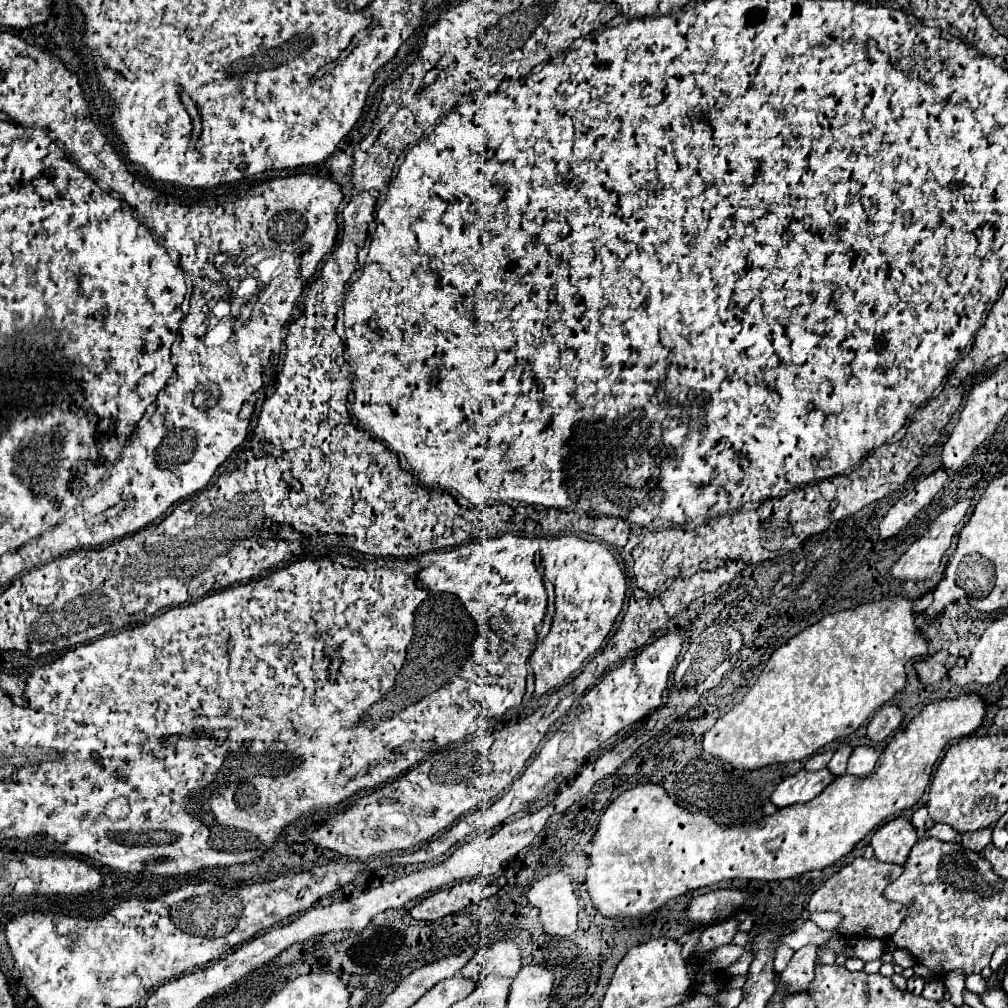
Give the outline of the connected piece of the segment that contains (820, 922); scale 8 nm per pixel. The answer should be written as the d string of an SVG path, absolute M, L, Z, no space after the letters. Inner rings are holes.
M833 912L813 913L810 915L810 919L821 929L836 931L842 921L842 915Z

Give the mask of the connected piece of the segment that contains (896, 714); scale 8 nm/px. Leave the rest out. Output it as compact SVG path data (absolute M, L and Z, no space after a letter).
M883 705L871 719L871 723L867 725L867 737L873 741L883 741L885 737L889 737L891 733L897 731L897 727L903 721L903 713L901 707L897 705Z

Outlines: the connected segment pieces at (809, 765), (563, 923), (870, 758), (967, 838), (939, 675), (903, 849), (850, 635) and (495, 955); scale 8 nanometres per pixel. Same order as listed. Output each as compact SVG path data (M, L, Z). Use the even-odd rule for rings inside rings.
M821 751L821 753L813 755L813 757L809 757L809 761L805 763L805 769L807 769L807 771L819 771L819 769L825 769L827 763L831 761L831 757L833 757L833 751Z
M551 873L533 883L527 899L539 909L539 921L545 933L567 937L577 929L577 895L571 879L563 873Z
M861 745L855 747L851 757L849 757L849 765L847 765L847 773L855 775L855 777L865 777L875 769L875 763L879 759L879 753L869 747L869 745Z
M979 829L975 833L963 833L963 841L961 845L969 851L983 851L983 847L987 847L991 843L991 829Z
M937 651L933 657L915 663L915 671L919 675L919 681L923 685L933 685L939 683L941 679L947 677L947 651Z
M897 817L875 831L875 835L871 837L871 847L879 861L903 865L915 841L917 831L913 829L913 825L905 817Z
M903 597L863 603L827 615L797 633L771 655L757 683L749 689L743 701L717 719L717 723L703 735L703 749L735 769L749 771L809 757L833 739L859 729L883 703L893 699L893 695L905 687L905 663L911 657L923 657L925 653L927 641L915 627L913 603Z
M509 941L495 943L491 947L481 949L463 969L463 977L479 981L485 975L501 975L501 977L515 977L521 969L521 951L517 945Z

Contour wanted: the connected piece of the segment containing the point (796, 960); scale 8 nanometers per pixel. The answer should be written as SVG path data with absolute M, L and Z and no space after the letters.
M805 945L799 951L795 951L795 955L791 957L787 969L781 973L781 983L789 985L787 993L797 993L797 991L805 991L807 985L813 981L813 955L817 953L817 945Z

